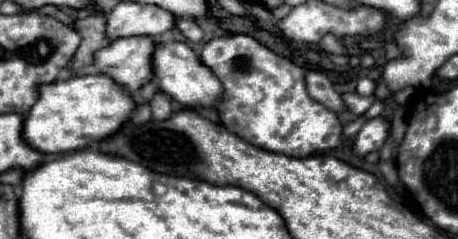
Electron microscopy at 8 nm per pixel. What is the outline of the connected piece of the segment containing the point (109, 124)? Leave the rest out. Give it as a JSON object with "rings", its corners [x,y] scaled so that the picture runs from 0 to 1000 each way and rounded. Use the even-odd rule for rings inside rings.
{"rings":[[[175,314],[135,347],[109,347],[87,364],[87,414],[74,431],[52,506],[52,582],[61,607],[92,640],[131,649],[170,632],[170,615],[197,615],[201,598],[227,590],[275,498],[288,490],[297,423],[284,389],[266,381],[266,356],[249,347],[236,314]]]}

